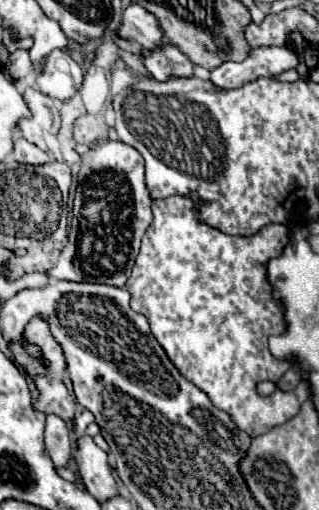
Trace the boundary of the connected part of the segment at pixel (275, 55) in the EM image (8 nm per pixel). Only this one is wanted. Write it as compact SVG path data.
M253 47L245 61L225 61L211 69L211 83L219 89L237 89L259 77L297 69L297 55L287 47Z

